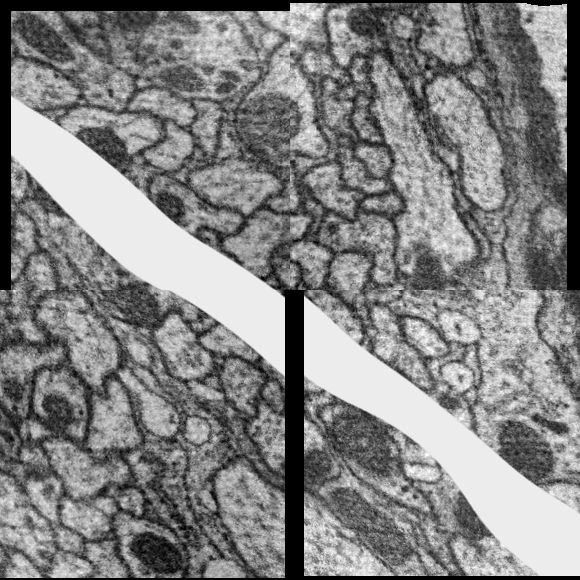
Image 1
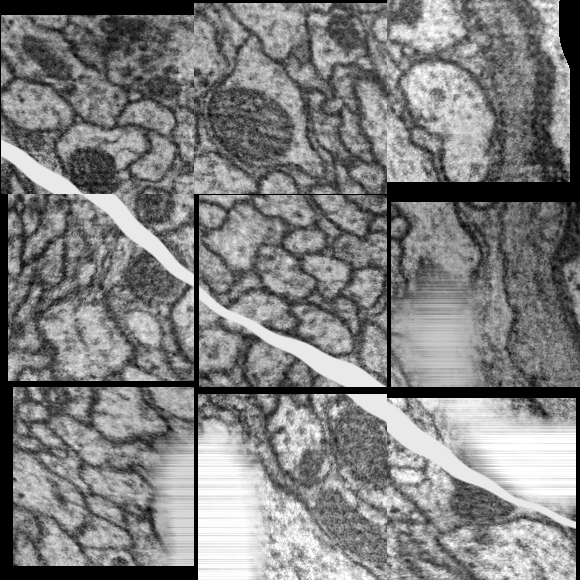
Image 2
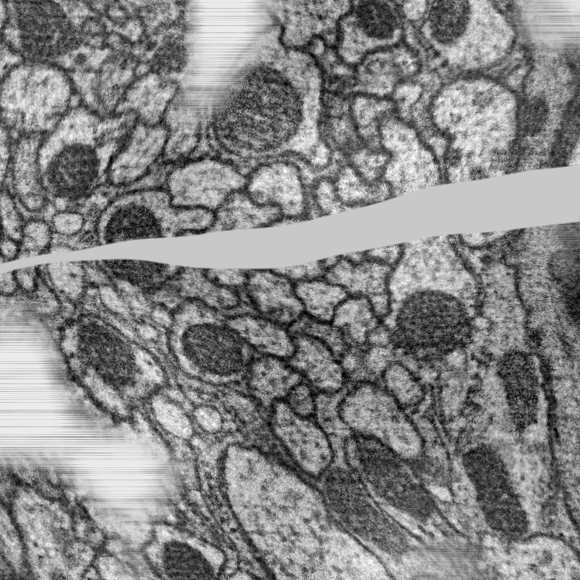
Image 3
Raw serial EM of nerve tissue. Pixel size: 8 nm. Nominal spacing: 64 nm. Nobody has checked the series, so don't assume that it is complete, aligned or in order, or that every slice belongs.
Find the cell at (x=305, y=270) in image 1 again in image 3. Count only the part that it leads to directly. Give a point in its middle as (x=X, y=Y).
(x=322, y=297)

